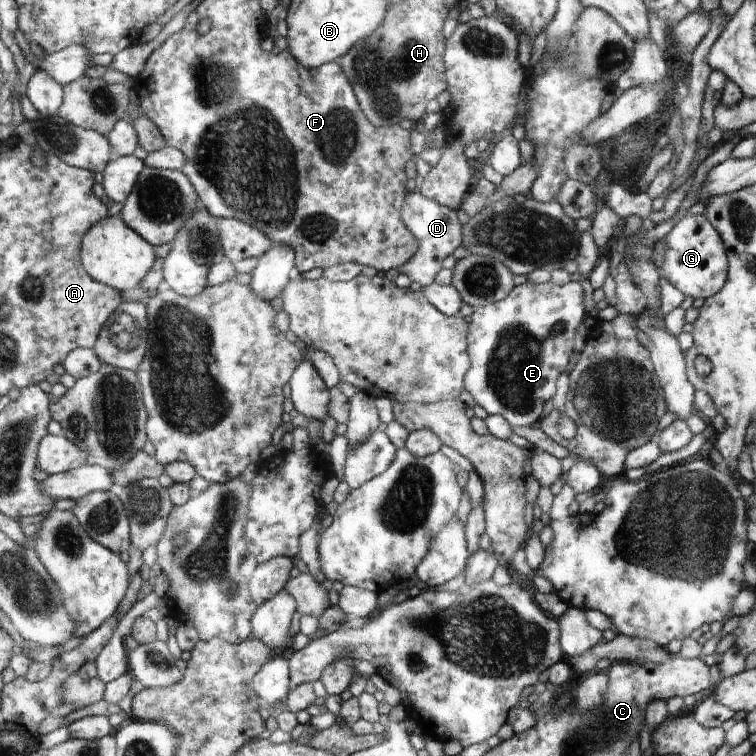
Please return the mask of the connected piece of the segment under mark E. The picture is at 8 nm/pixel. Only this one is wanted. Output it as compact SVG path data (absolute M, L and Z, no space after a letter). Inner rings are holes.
M550 281L538 285L526 282L516 286L507 298L474 310L468 324L467 339L471 369L464 378L464 389L472 395L474 403L484 408L488 415L501 415L513 430L536 425L536 420L541 420L544 402L554 396L556 380L566 370L574 352L574 336L586 316L582 300L584 292L578 282L571 281L564 286L557 286Z

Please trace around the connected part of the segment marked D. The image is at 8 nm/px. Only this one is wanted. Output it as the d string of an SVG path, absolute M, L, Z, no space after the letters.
M418 190L410 192L401 206L402 220L408 231L421 243L419 253L408 263L400 266L398 272L408 276L411 281L420 283L422 287L428 287L435 283L435 277L443 268L443 261L451 256L456 248L461 246L461 223L456 215L456 210L450 209L435 201L427 200Z

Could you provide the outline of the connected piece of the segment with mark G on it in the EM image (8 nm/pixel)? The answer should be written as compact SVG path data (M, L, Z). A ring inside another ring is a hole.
M690 215L681 217L671 233L664 237L666 249L664 262L659 268L660 275L672 286L676 287L684 296L690 298L704 298L705 300L717 294L726 284L726 248L719 238L716 228L704 215Z

